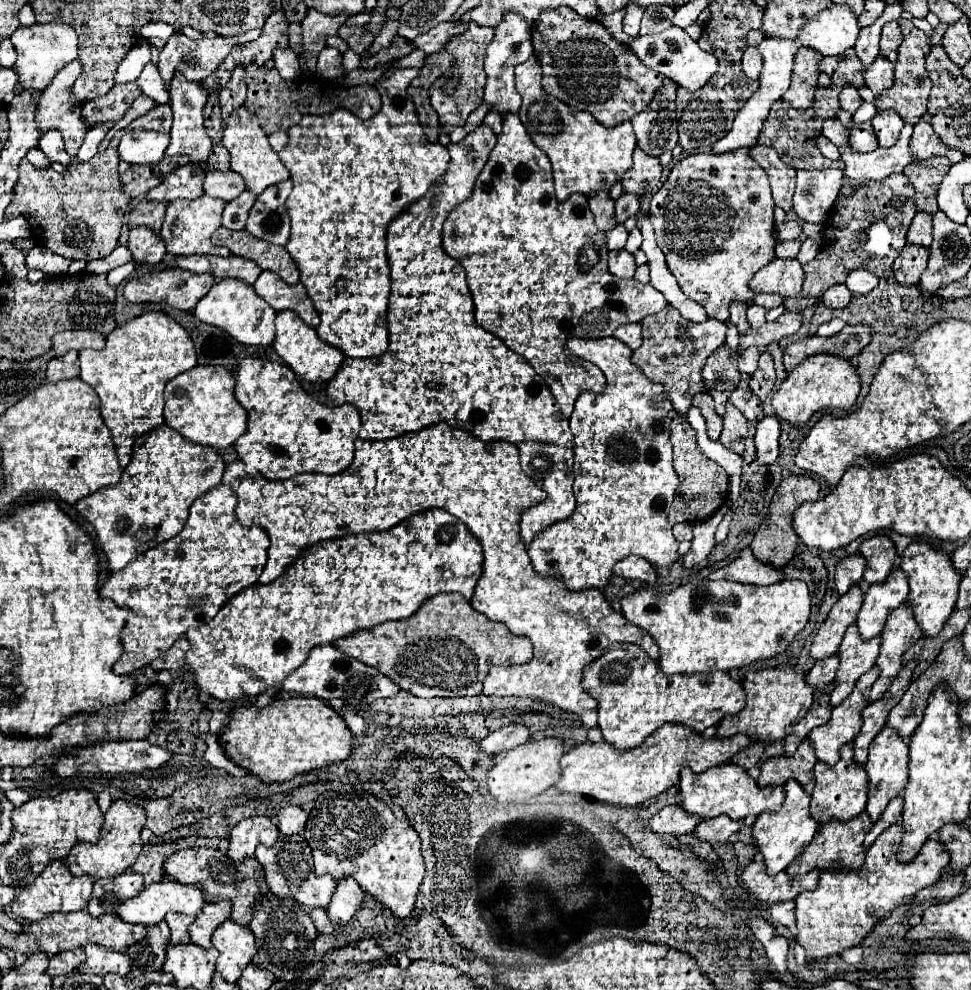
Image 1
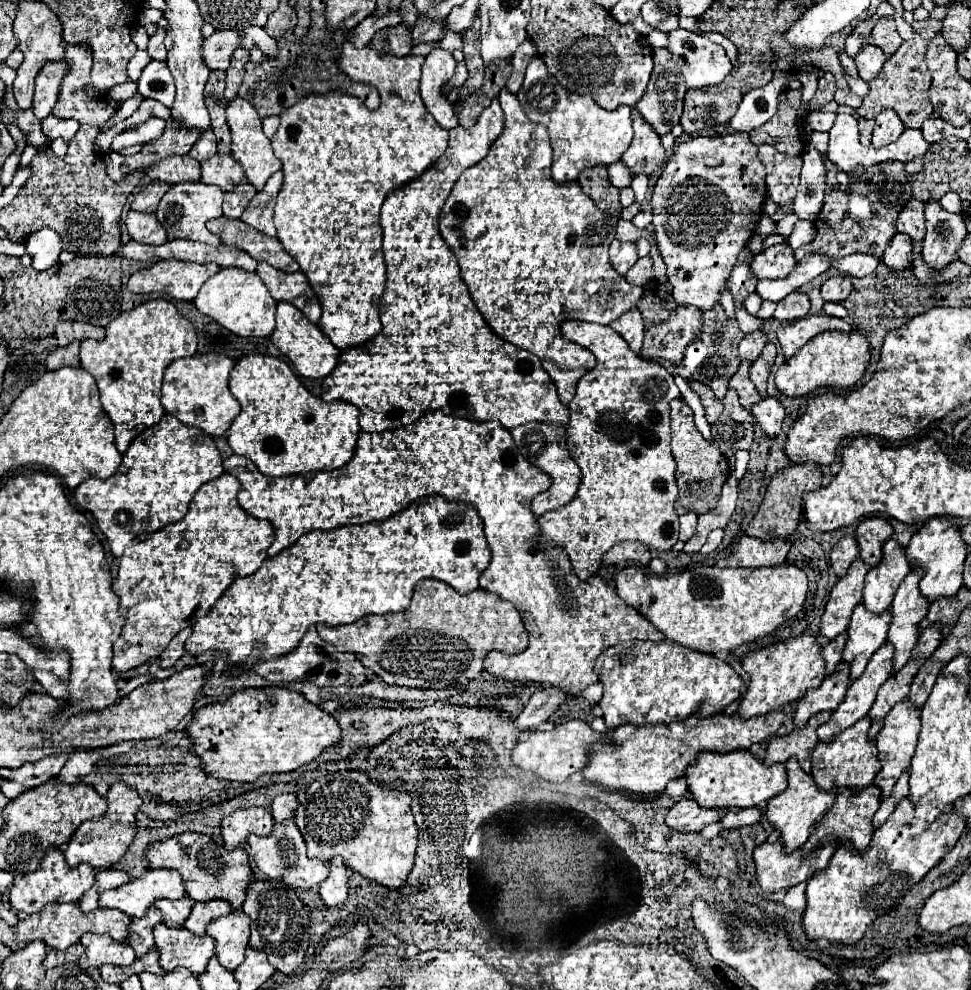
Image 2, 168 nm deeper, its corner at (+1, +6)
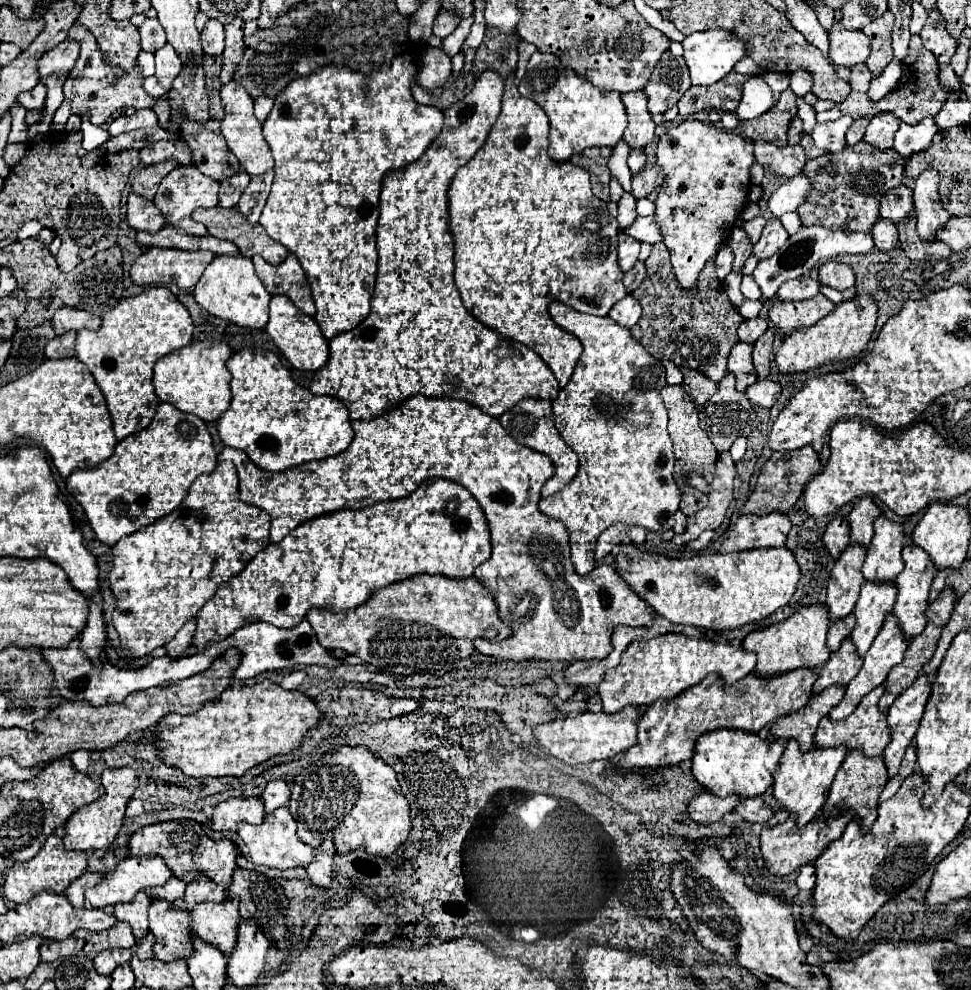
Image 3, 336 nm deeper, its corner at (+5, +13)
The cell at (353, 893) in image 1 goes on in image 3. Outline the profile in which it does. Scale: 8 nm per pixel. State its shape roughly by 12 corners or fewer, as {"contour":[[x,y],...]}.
{"contour":[[324,839],[306,865],[314,885],[328,887],[334,843]]}

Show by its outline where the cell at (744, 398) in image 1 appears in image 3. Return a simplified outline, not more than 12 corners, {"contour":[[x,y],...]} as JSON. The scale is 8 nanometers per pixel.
{"contour":[[738,341],[728,357],[738,391],[758,379],[752,345]]}

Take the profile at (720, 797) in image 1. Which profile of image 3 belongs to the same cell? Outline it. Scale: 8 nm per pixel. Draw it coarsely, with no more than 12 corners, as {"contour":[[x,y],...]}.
{"contour":[[718,729],[698,737],[692,773],[718,797],[774,783],[782,741]]}

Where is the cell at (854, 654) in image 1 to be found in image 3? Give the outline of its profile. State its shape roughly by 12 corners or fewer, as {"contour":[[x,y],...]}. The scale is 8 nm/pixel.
{"contour":[[866,581],[852,641],[864,657],[896,601],[896,585]]}

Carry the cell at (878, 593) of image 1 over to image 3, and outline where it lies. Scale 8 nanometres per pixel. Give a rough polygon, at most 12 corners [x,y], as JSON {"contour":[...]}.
{"contour":[[874,521],[862,573],[894,581],[904,569],[902,525]]}

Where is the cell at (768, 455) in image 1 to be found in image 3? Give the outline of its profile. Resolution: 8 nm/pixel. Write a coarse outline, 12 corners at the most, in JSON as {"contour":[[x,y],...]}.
{"contour":[[758,379],[746,389],[752,403],[772,407],[780,397],[780,383]]}

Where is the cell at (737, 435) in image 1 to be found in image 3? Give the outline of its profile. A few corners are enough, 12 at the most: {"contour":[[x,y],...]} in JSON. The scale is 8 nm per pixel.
{"contour":[[734,375],[698,409],[700,425],[728,451],[752,431],[754,407]]}

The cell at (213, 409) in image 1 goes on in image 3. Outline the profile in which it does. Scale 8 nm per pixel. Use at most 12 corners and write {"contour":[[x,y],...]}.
{"contour":[[192,341],[154,365],[162,401],[216,421],[230,405],[222,341]]}

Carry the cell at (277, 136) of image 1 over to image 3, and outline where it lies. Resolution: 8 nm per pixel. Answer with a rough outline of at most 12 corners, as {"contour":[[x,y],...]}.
{"contour":[[260,97],[254,101],[256,119],[264,123],[272,111],[274,99]]}

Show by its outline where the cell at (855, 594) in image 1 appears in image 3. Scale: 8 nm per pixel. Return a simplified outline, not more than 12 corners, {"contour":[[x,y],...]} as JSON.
{"contour":[[850,543],[834,563],[826,607],[832,619],[852,613],[864,583],[866,547]]}

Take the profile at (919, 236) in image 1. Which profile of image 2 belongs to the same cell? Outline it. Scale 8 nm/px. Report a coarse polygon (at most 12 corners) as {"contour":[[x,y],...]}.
{"contour":[[912,198],[896,220],[898,232],[922,242],[924,204]]}

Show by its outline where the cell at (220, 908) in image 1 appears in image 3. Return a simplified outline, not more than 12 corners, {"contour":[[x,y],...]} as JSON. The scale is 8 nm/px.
{"contour":[[198,875],[186,885],[184,897],[172,907],[192,911],[206,901],[220,903],[226,897],[222,885]]}

